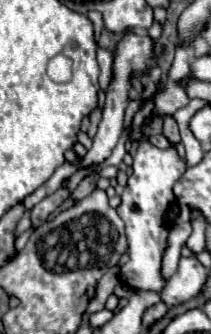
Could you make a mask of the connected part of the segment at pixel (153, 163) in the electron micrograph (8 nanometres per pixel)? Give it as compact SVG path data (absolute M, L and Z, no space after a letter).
M140 139L140 145L134 153L132 169L134 173L128 177L128 183L122 193L122 205L118 207L118 215L126 225L128 237L128 261L120 267L120 281L130 289L162 291L166 283L160 277L160 257L168 239L166 213L176 203L172 185L182 177L186 161L180 159L174 147L158 149L148 139Z

